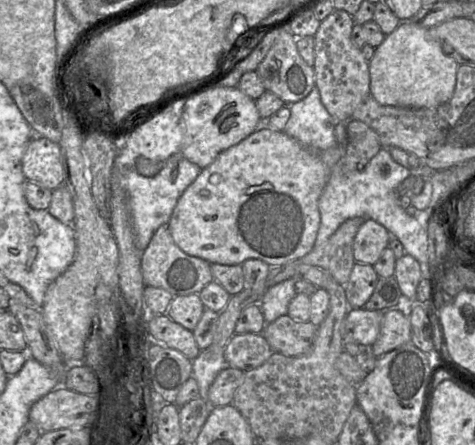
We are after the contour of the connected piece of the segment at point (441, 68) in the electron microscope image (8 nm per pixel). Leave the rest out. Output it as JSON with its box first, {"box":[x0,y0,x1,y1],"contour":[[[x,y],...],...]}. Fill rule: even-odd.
{"box":[368,21,459,108],"contour":[[[403,21],[375,48],[368,62],[370,95],[381,105],[405,108],[433,108],[452,97],[459,64],[446,55],[430,36],[430,28]]]}

